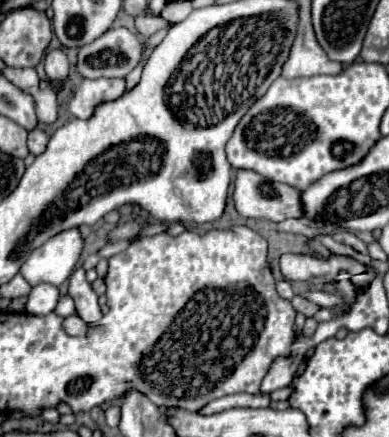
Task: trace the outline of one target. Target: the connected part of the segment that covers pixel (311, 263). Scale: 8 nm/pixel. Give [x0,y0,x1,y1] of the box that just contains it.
[281,254,371,290]

